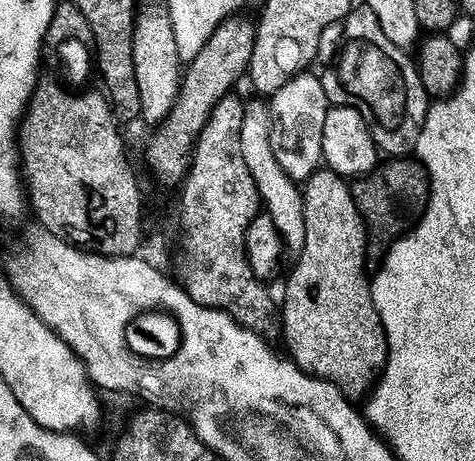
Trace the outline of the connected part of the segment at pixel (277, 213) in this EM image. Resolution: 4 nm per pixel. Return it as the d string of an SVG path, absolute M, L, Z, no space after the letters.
M255 100L243 110L241 122L241 156L249 174L253 174L259 191L259 199L266 215L270 216L273 226L283 237L284 245L292 249L302 248L305 242L305 218L303 217L303 194L300 185L287 176L285 170L276 162L273 150L271 110L266 103Z

